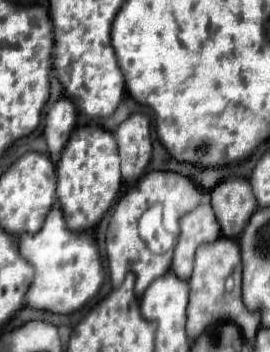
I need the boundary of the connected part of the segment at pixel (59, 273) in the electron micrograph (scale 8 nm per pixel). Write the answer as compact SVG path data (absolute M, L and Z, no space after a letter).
M53 206L47 214L43 228L37 234L19 236L19 252L35 268L35 278L31 290L27 290L27 306L35 310L47 310L55 314L71 314L85 306L93 298L105 278L103 262L97 250L97 240L91 230L73 232L67 230L63 222L63 212L59 206Z

